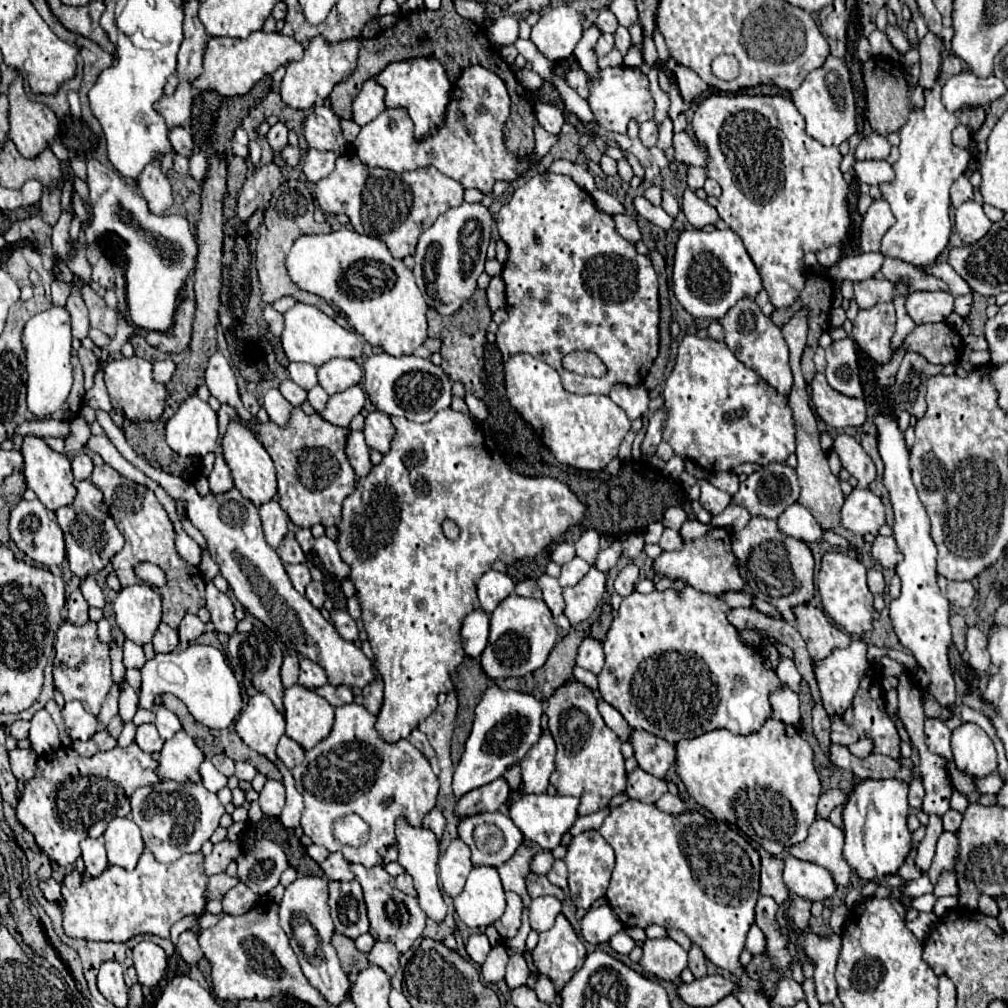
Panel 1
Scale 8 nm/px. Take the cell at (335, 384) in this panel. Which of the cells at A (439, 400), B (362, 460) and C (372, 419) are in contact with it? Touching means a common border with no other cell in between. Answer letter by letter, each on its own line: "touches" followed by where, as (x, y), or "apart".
A: touches (362, 373)
B: apart
C: apart

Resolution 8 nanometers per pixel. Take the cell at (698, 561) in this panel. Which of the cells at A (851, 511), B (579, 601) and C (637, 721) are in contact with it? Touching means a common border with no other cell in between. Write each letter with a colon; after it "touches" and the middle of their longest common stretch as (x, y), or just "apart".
A: apart
B: apart
C: touches (701, 591)

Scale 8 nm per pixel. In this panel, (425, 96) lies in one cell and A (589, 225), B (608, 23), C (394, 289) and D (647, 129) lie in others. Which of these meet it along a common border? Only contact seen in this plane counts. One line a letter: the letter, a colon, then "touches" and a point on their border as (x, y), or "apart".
A: apart
B: apart
C: apart
D: apart

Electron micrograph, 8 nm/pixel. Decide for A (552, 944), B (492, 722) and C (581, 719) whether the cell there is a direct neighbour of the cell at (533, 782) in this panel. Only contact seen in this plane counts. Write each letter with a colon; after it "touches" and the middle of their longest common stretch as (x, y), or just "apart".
A: apart
B: touches (531, 746)
C: touches (554, 755)

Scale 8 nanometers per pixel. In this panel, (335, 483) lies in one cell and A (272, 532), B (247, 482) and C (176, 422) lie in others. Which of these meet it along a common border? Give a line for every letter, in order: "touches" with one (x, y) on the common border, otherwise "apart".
A: touches (282, 509)
B: touches (261, 445)
C: touches (217, 429)

